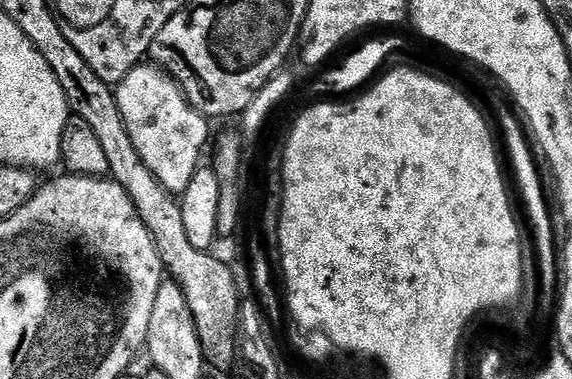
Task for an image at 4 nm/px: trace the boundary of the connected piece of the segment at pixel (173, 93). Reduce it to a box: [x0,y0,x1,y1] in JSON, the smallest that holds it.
[115,64,210,196]

